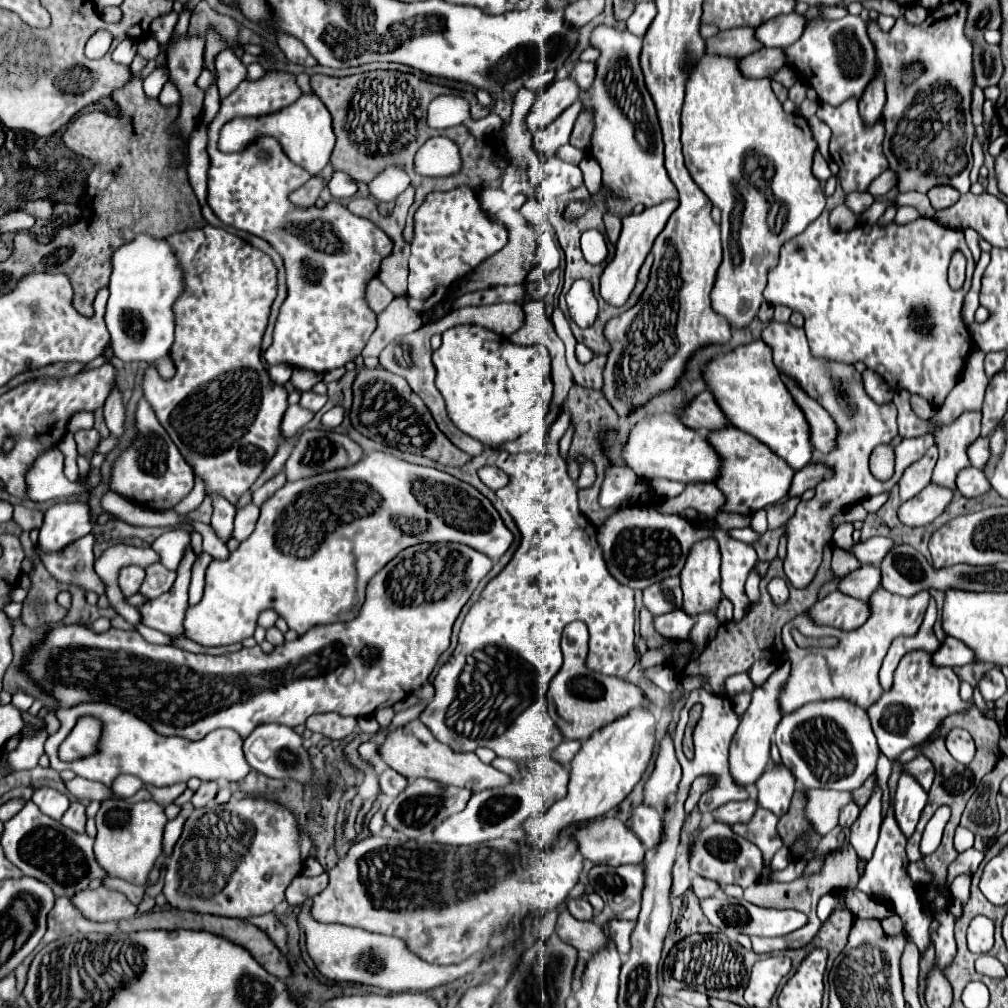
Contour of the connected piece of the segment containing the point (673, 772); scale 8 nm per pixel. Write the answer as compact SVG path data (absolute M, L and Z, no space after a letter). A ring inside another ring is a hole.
M666 735L658 747L654 773L644 787L644 803L662 813L662 809L674 799L680 777L682 777L682 767L674 753L674 741L670 735Z

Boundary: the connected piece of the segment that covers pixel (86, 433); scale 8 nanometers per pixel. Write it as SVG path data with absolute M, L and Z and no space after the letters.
M80 429L80 431L74 433L74 439L78 443L78 453L82 453L84 457L90 459L92 451L94 451L98 439L100 439L100 435L98 435L96 429Z

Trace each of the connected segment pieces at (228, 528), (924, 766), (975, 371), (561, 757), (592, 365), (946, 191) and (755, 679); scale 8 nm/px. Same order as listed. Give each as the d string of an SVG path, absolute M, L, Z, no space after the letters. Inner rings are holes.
M212 495L212 501L214 501L214 515L212 515L212 521L210 521L210 527L214 529L214 533L226 543L228 539L232 539L232 521L234 521L234 505L228 503L226 499L218 497L218 495Z
M918 755L918 757L912 759L912 761L908 761L908 763L902 767L902 771L908 773L908 775L912 775L912 777L924 787L924 791L930 789L932 779L934 779L934 765L932 765L930 761L926 761L922 755Z
M976 351L968 357L964 377L950 391L943 405L939 407L930 421L936 425L946 425L956 419L962 411L976 409L980 411L988 377L984 373L984 351Z
M564 741L556 751L554 751L554 759L560 763L570 763L572 757L580 751L582 743L580 741Z
M570 333L562 335L562 337L564 337L564 345L566 345L568 367L574 373L574 383L580 385L580 387L586 387L586 389L602 389L602 385L604 385L602 371L604 371L604 365L606 365L606 357L596 355L588 365L580 365L576 355L574 355L576 339Z
M948 185L932 187L926 195L928 195L930 205L932 205L934 209L946 209L946 207L954 205L954 203L960 199L960 193L958 193L954 187L948 187Z
M758 661L758 663L754 663L754 667L750 669L748 677L750 677L750 681L758 687L758 685L762 685L762 683L768 679L768 675L770 675L774 669L776 669L776 665L774 665L774 663Z

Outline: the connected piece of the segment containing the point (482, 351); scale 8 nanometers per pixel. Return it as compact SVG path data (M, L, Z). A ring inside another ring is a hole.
M458 325L442 333L442 345L434 351L432 361L438 371L436 387L444 395L448 417L460 431L486 443L488 449L500 449L502 443L527 433L532 435L534 449L522 453L540 452L536 438L544 437L558 417L552 413L552 377L546 347L518 347L484 327ZM540 419L545 420L546 432L533 434L532 425Z

